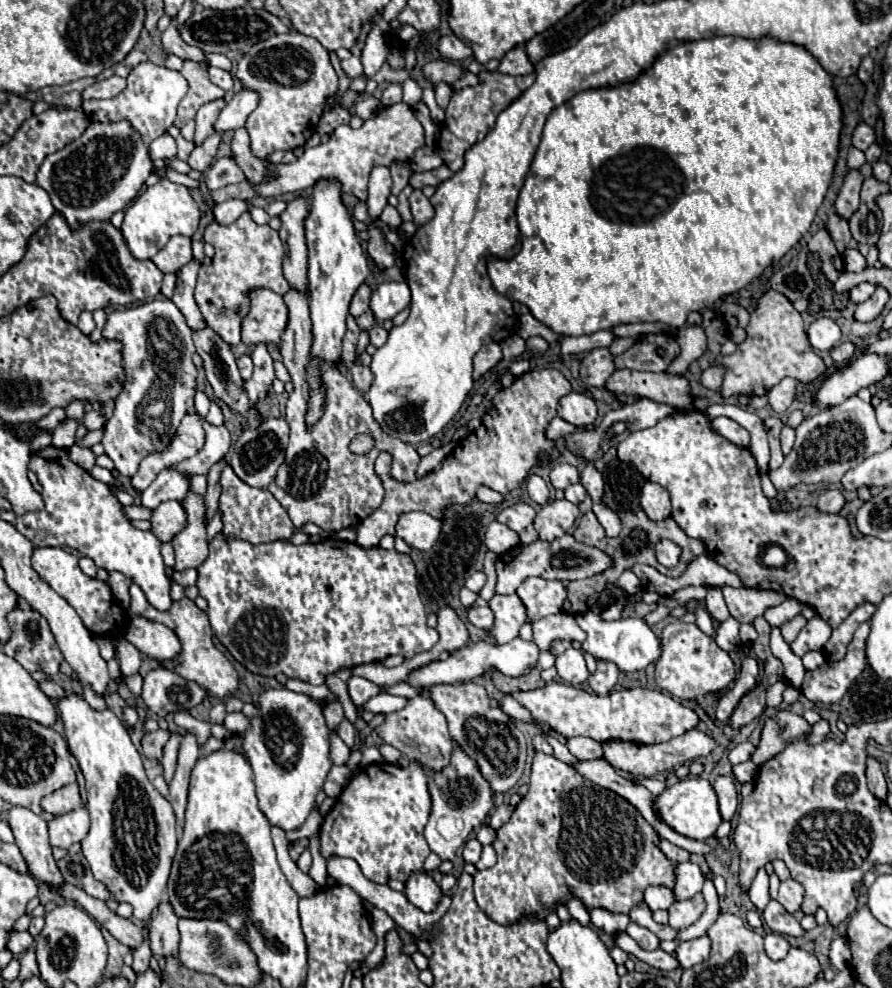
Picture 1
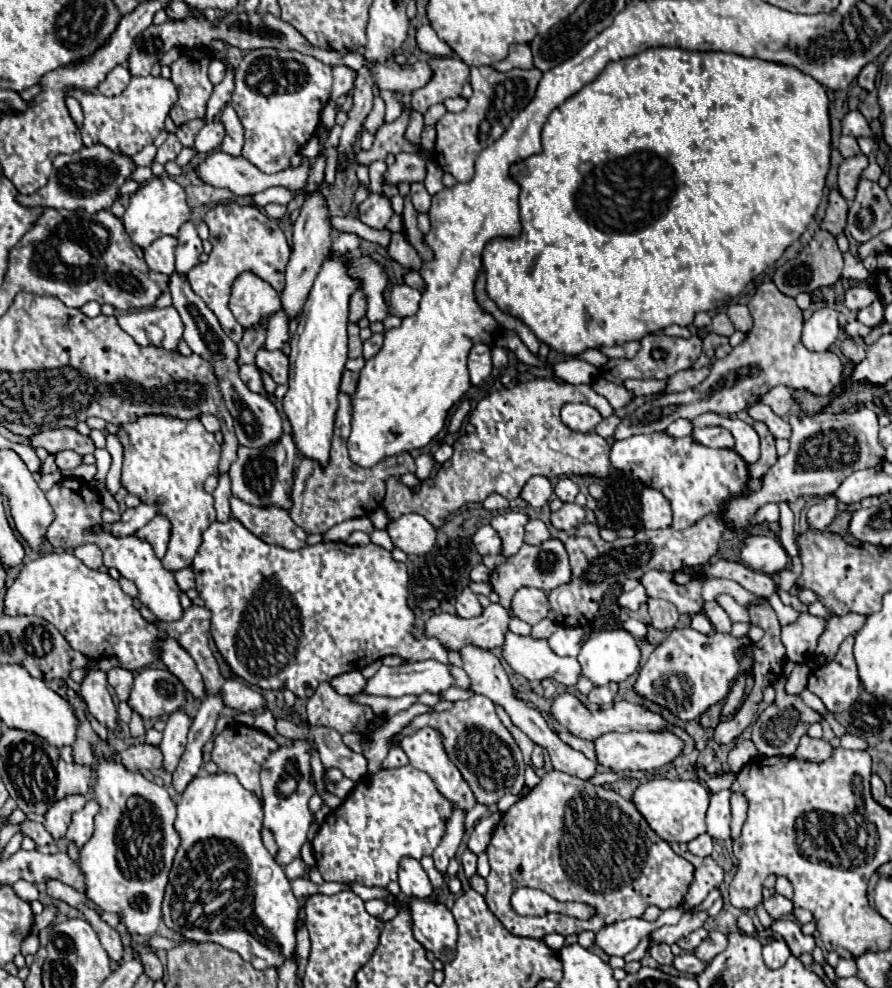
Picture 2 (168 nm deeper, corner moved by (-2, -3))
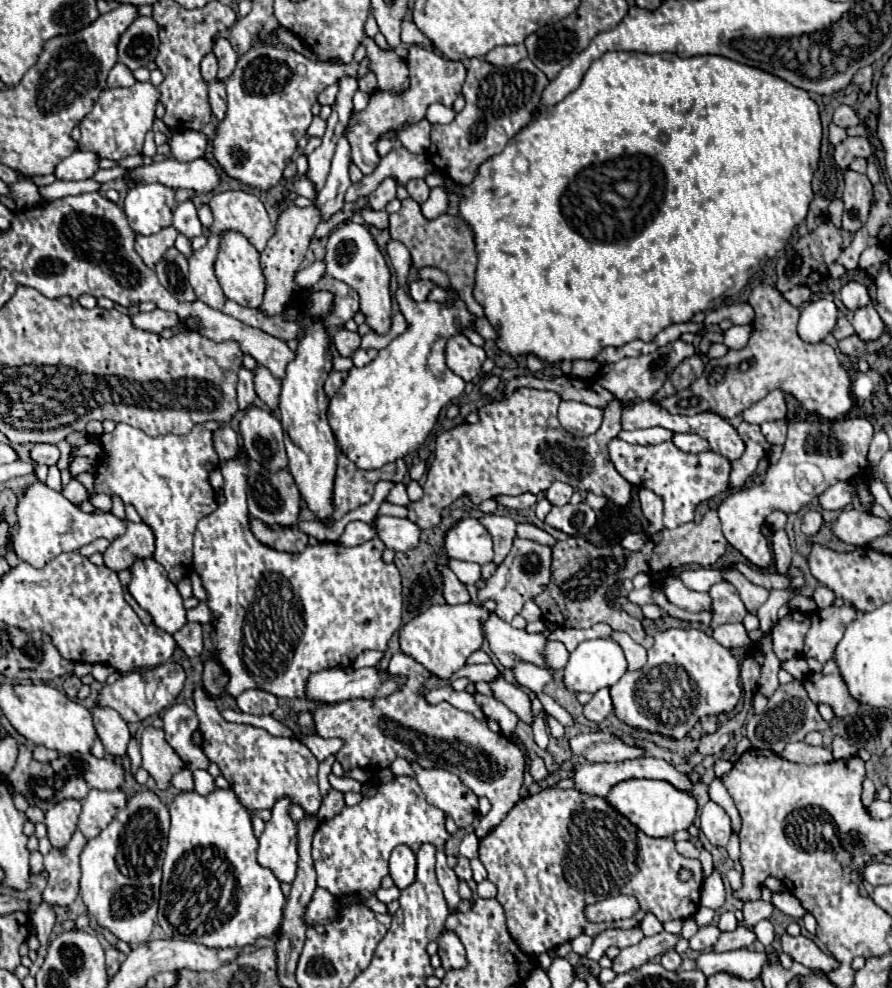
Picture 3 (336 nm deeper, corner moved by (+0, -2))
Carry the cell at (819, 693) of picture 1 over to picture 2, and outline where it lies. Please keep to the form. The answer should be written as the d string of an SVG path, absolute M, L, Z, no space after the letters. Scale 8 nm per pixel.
M853 635L847 637L835 659L809 675L807 689L815 693L831 713L847 711L861 691L857 665L853 659Z

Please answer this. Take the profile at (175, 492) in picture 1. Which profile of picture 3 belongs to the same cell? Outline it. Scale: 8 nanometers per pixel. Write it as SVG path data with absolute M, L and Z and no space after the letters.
M33 482L19 494L17 502L17 518L19 518L19 530L15 532L15 554L29 562L35 568L45 566L49 560L63 552L79 550L81 546L97 540L107 538L113 541L125 534L127 526L123 520L113 516L111 512L84 513L75 504L68 501L60 492L47 488L45 484Z

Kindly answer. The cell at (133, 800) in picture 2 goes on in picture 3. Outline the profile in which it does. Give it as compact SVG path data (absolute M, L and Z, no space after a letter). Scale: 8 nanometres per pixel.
M143 788L143 792L135 792L127 796L127 804L117 810L115 818L109 822L105 830L93 840L87 842L87 846L81 852L81 898L93 918L107 930L111 930L119 940L139 946L149 940L155 918L157 918L157 902L159 902L159 886L161 886L161 866L165 858L165 846L167 846L167 834L169 834L169 810L161 802L161 798L149 790Z

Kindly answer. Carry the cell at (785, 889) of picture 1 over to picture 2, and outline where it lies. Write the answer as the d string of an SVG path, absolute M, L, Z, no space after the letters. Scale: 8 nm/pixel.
M773 895L771 899L763 899L763 907L771 915L771 919L781 919L783 915L791 913L793 903L783 895Z

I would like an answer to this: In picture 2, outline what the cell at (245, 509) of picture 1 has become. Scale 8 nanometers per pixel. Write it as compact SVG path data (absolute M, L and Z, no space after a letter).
M231 497L231 511L235 519L239 519L253 535L265 543L285 549L301 549L307 545L307 533L291 521L287 511L279 507L259 509L243 503L237 497Z

